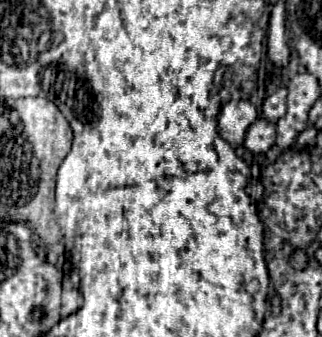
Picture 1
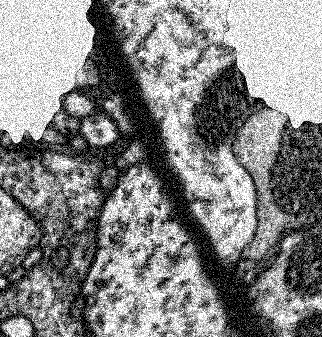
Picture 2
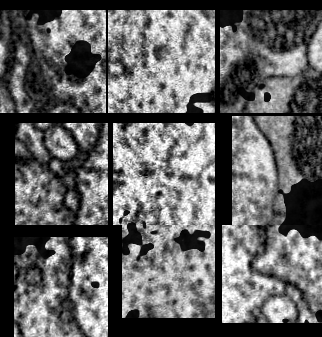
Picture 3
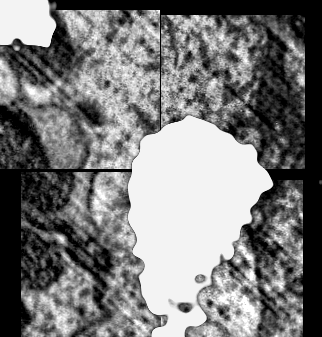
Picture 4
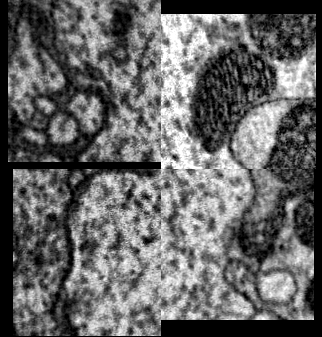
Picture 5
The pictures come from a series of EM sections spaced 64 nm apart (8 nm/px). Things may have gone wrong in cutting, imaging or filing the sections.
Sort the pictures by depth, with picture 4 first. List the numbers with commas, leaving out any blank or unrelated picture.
4, 3, 1, 2, 5

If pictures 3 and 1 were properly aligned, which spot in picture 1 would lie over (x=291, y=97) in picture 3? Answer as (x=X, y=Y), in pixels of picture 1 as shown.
(x=19, y=118)

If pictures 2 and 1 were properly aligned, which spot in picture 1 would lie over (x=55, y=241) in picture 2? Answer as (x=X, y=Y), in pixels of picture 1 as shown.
(x=302, y=240)

